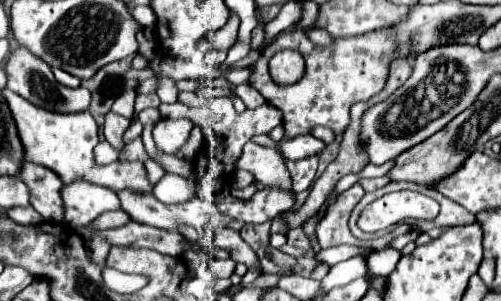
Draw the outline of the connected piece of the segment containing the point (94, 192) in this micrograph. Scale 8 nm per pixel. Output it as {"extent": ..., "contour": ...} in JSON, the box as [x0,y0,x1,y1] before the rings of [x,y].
{"extent":[61,182,121,228],"contour":[[[73,182],[63,188],[61,196],[65,202],[65,224],[71,228],[85,226],[103,212],[121,210],[119,196],[113,190],[101,188],[97,184]]]}

